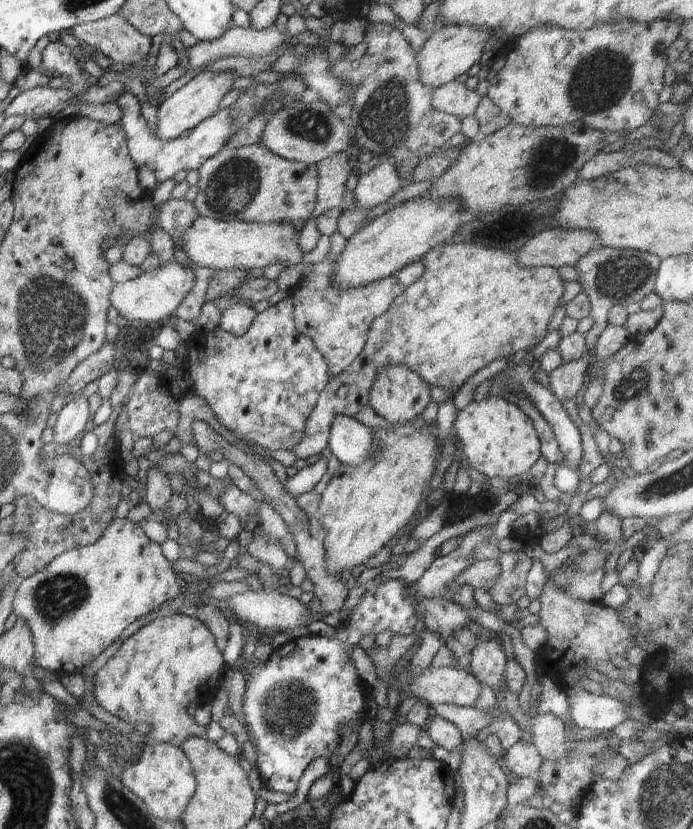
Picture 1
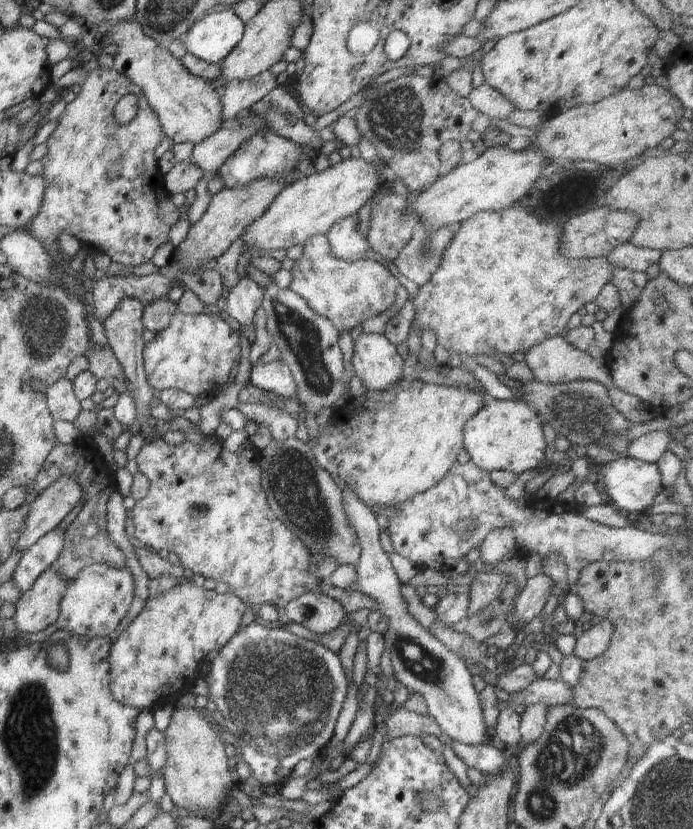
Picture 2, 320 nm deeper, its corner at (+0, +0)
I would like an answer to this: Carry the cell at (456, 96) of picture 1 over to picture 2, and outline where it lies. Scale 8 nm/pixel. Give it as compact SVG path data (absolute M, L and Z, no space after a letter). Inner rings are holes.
M485 82L479 87L473 88L467 98L479 113L485 114L490 119L508 120L516 110L505 94Z

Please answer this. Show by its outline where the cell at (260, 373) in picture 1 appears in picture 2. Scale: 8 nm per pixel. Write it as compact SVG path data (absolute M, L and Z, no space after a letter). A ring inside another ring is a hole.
M177 310L172 315L168 327L156 331L153 340L144 345L142 360L146 378L149 380L149 384L154 388L158 388L160 392L165 388L178 388L178 390L186 391L186 394L213 397L228 382L228 375L232 366L234 366L234 362L239 364L240 347L238 337L239 332L232 330L220 315L201 311L191 315Z

